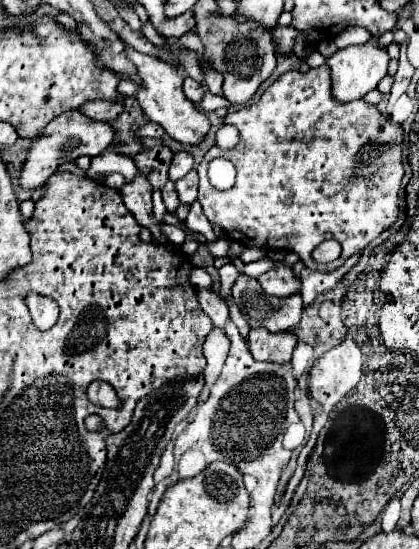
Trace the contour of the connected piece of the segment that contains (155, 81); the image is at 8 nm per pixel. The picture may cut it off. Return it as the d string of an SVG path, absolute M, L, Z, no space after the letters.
M127 47L127 55L131 55L131 59L133 59L133 63L139 71L139 77L143 79L143 87L139 87L139 83L131 83L131 79L123 79L117 85L117 91L121 95L127 95L127 97L137 97L139 105L143 107L149 121L159 123L175 141L185 143L185 145L201 143L203 137L207 135L211 123L185 97L185 93L183 93L183 75L173 65L169 65L169 63L157 59L157 57L151 57L151 55L143 55L139 51L131 51L129 47Z

